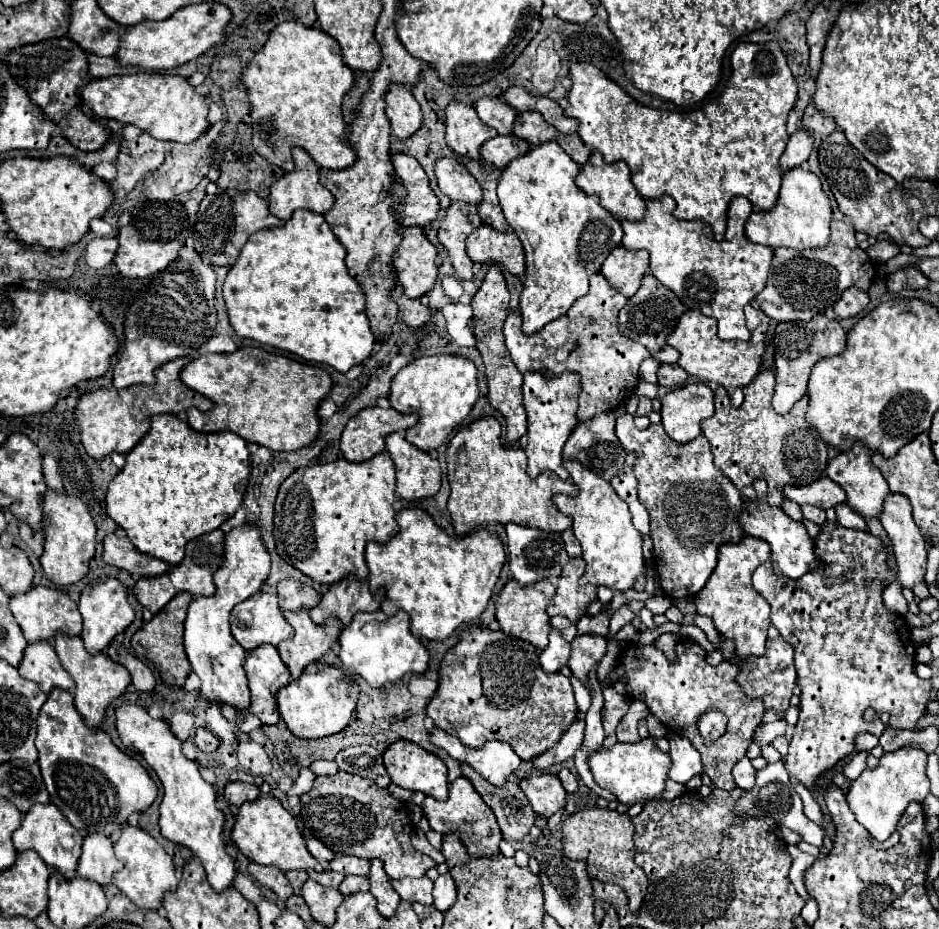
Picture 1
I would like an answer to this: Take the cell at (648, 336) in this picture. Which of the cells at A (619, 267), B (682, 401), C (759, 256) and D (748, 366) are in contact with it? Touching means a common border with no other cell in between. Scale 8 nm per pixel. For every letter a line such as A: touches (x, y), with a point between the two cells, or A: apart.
A: touches (639, 286)
B: apart
C: touches (668, 288)
D: touches (668, 337)

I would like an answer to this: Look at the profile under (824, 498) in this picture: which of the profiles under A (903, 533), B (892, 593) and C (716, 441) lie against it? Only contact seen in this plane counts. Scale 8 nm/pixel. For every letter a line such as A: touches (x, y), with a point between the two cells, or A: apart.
A: apart
B: apart
C: touches (800, 485)

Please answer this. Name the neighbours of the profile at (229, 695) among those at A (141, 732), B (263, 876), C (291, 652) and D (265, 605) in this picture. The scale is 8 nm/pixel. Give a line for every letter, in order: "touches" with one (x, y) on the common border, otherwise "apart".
A: apart
B: apart
C: apart
D: touches (229, 622)

